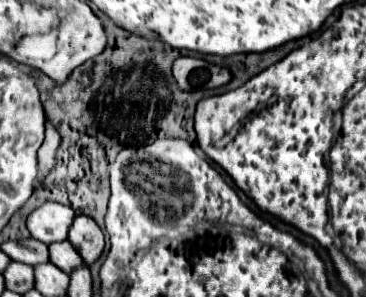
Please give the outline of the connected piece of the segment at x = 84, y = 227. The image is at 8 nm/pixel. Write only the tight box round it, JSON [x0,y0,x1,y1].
[68,215,104,265]

